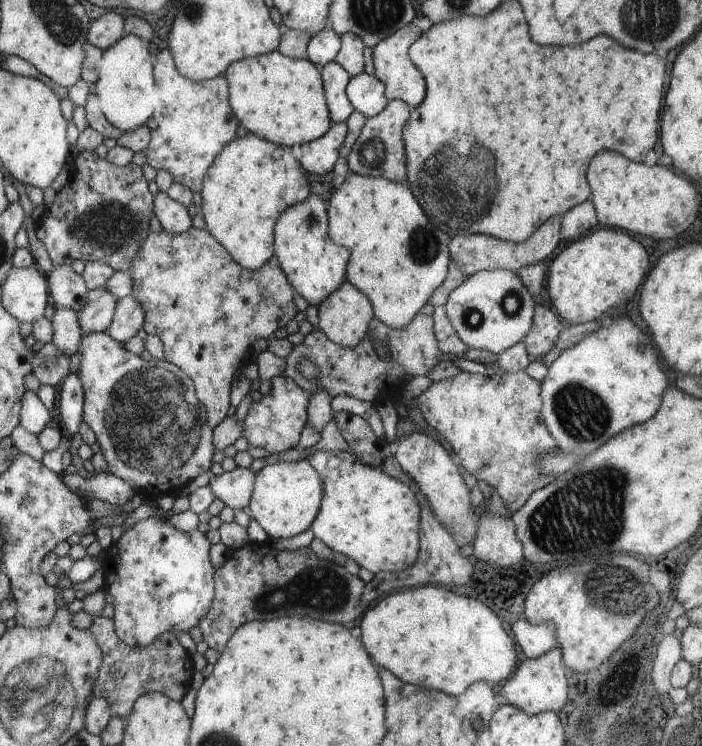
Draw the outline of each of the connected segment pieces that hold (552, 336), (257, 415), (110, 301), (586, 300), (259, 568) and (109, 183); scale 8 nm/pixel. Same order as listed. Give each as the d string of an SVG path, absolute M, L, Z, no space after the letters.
M538 304L533 330L523 340L524 346L532 358L531 364L525 370L534 380L542 382L548 375L548 369L543 363L543 356L554 348L554 342L560 338L563 332L562 328L564 326L562 326L560 318L556 316L556 312Z
M280 375L271 380L270 392L264 395L258 403L253 402L249 406L241 431L250 446L260 446L260 448L265 448L270 453L277 453L296 447L298 440L300 440L300 432L306 426L306 420L308 419L308 392L300 388L291 378Z
M105 288L88 290L85 307L77 312L81 336L88 333L106 333L117 301L117 297Z
M598 228L583 238L568 242L566 248L550 262L546 294L562 320L568 324L572 322L572 325L588 323L599 319L606 310L628 302L628 298L645 283L648 270L648 252L638 240L624 231Z
M244 540L240 545L228 549L225 560L225 564L214 574L216 594L212 606L205 618L197 624L209 648L219 653L226 650L230 637L236 634L238 628L244 623L269 621L282 617L311 617L329 623L352 625L369 605L362 598L365 582L360 580L358 575L350 574L339 564L320 560L310 547L301 547L296 552L292 552L273 548L270 544Z
M94 150L78 152L70 164L67 182L59 193L56 193L53 204L46 206L35 227L37 240L45 244L54 265L60 263L70 265L74 260L80 259L85 263L101 260L109 264L116 273L126 273L132 267L133 260L140 255L141 244L145 242L146 235L149 235L148 226L154 198L140 167L133 162L119 167L106 157L101 158Z

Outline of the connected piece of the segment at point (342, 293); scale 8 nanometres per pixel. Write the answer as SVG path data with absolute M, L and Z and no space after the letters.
M348 281L341 284L324 302L317 306L318 328L336 344L345 347L355 347L362 339L368 336L370 324L375 318L372 301L356 286Z

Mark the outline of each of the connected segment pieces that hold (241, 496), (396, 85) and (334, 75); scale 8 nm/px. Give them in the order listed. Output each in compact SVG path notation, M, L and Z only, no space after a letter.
M238 466L232 471L212 477L208 486L225 506L234 510L247 510L255 487L255 476L256 473L250 467Z
M409 24L394 32L388 38L382 39L372 51L372 62L374 63L374 76L384 82L387 88L388 99L400 99L406 104L417 107L428 94L428 86L423 74L412 64L409 57L409 48L420 38L423 32L420 28Z
M336 61L320 68L329 115L333 123L344 123L355 108L345 90L351 76Z

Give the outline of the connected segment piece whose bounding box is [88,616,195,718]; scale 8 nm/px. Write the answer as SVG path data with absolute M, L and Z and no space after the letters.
M95 617L88 630L96 637L104 653L104 662L93 686L93 697L109 701L116 716L126 718L133 711L136 700L146 693L164 693L170 700L180 701L190 690L194 666L188 652L180 646L172 630L163 632L160 638L146 647L127 645L117 635L114 621L108 617Z

